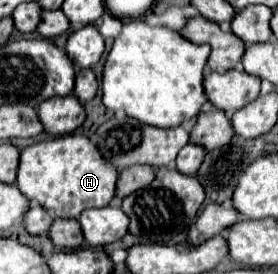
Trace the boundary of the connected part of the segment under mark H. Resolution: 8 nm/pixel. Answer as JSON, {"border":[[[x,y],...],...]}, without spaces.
{"border":[[[66,134],[20,150],[16,178],[18,190],[28,200],[36,200],[54,218],[76,218],[88,208],[108,206],[114,198],[116,180],[116,168],[112,168],[112,164],[104,164],[96,146],[82,134]]]}

